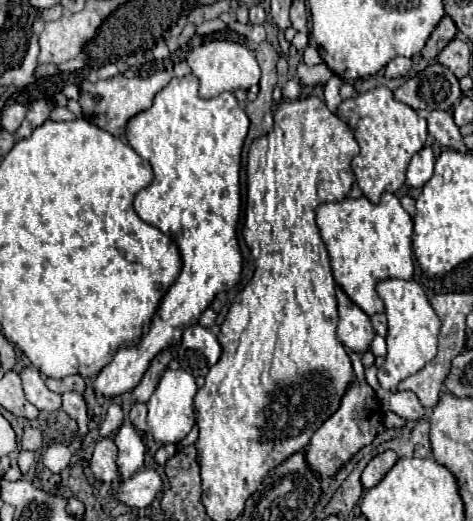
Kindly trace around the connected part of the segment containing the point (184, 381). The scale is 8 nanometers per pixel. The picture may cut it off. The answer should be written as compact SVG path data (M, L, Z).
M167 369L157 385L157 389L153 391L151 399L147 401L147 425L153 433L153 439L161 445L165 443L181 443L187 433L191 431L191 427L195 425L195 409L193 409L193 397L197 393L197 385L195 385L195 377L183 369L171 371Z

